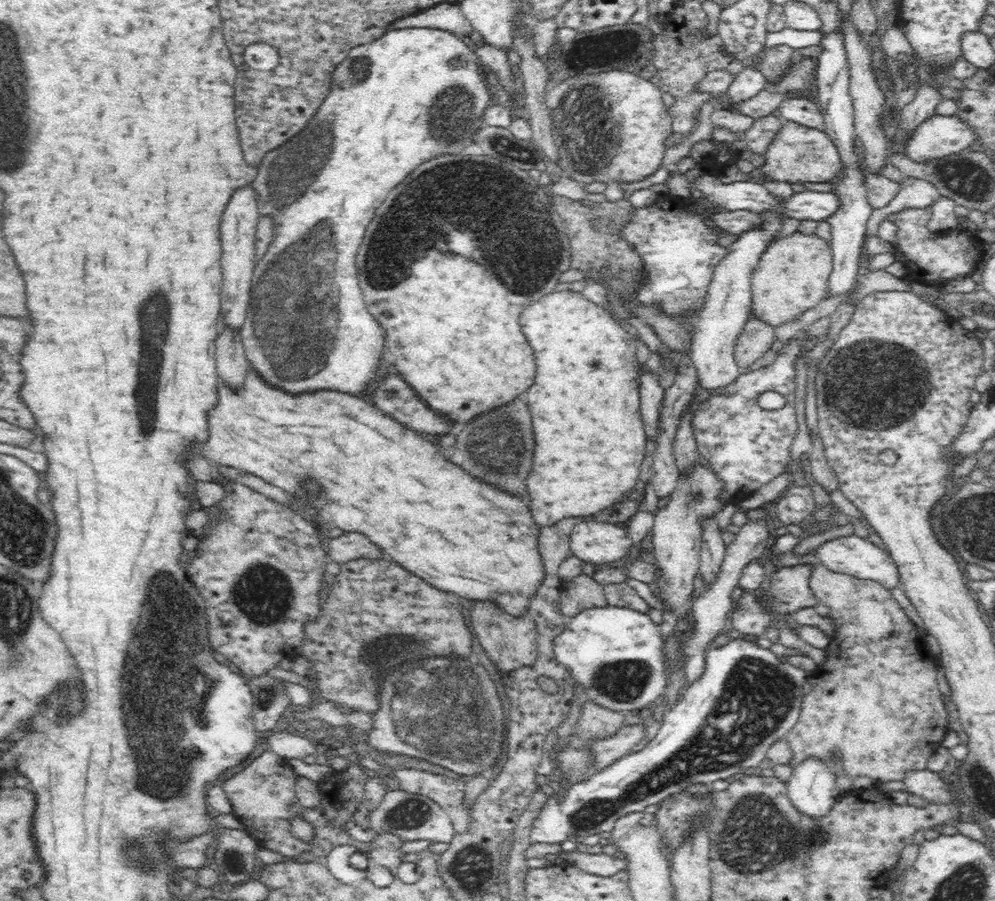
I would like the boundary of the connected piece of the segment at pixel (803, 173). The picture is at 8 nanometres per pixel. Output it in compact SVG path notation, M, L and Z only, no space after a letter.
M785 122L774 140L764 152L765 163L756 168L762 180L789 182L829 182L837 179L843 167L839 152L830 137L822 130L802 126L796 122Z

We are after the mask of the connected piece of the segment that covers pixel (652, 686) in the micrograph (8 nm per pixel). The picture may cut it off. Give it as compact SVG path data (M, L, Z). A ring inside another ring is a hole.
M610 604L582 610L554 638L553 647L556 661L568 667L573 683L584 688L585 700L615 711L640 710L664 693L667 676L664 674L662 634L659 625L650 619L648 613Z

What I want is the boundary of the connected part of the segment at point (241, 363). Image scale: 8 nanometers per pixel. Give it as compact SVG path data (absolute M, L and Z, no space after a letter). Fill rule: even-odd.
M226 326L216 339L215 358L218 364L218 374L232 390L240 390L249 362L244 355L244 344L238 330Z

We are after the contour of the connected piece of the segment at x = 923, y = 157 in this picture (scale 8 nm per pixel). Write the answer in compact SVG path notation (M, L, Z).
M935 114L922 122L904 142L903 152L914 162L930 162L944 156L958 156L978 146L974 129L957 114Z

